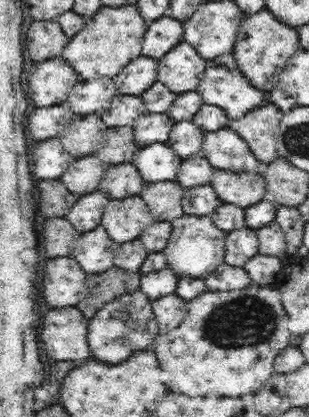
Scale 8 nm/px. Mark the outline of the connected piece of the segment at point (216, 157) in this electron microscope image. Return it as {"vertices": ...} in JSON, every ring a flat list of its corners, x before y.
{"vertices":[[228,126,205,132,201,154,220,170,263,174,264,166,255,158,249,144]]}

